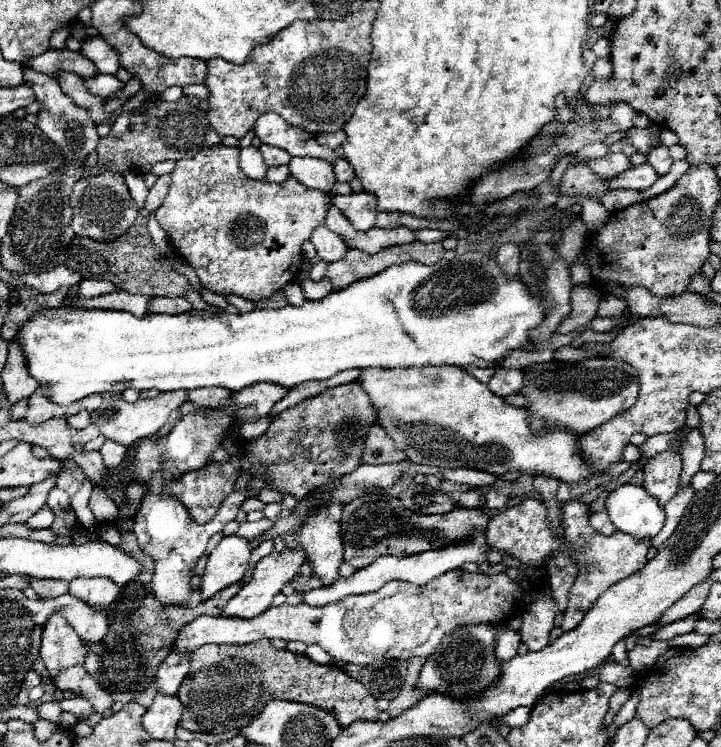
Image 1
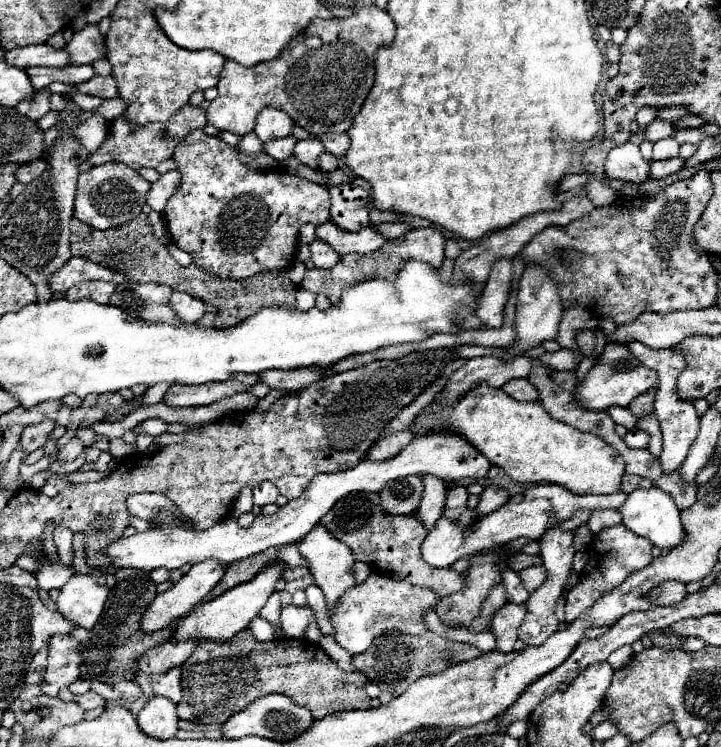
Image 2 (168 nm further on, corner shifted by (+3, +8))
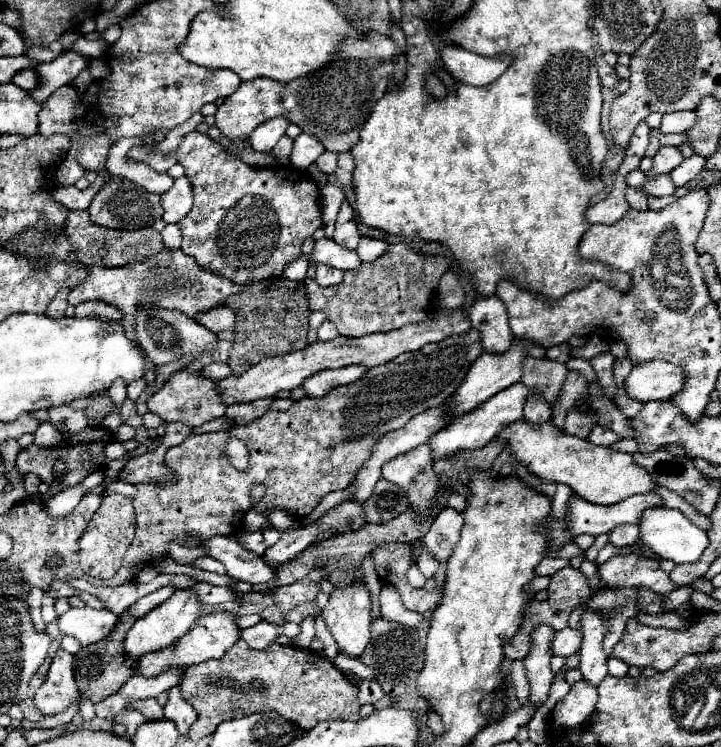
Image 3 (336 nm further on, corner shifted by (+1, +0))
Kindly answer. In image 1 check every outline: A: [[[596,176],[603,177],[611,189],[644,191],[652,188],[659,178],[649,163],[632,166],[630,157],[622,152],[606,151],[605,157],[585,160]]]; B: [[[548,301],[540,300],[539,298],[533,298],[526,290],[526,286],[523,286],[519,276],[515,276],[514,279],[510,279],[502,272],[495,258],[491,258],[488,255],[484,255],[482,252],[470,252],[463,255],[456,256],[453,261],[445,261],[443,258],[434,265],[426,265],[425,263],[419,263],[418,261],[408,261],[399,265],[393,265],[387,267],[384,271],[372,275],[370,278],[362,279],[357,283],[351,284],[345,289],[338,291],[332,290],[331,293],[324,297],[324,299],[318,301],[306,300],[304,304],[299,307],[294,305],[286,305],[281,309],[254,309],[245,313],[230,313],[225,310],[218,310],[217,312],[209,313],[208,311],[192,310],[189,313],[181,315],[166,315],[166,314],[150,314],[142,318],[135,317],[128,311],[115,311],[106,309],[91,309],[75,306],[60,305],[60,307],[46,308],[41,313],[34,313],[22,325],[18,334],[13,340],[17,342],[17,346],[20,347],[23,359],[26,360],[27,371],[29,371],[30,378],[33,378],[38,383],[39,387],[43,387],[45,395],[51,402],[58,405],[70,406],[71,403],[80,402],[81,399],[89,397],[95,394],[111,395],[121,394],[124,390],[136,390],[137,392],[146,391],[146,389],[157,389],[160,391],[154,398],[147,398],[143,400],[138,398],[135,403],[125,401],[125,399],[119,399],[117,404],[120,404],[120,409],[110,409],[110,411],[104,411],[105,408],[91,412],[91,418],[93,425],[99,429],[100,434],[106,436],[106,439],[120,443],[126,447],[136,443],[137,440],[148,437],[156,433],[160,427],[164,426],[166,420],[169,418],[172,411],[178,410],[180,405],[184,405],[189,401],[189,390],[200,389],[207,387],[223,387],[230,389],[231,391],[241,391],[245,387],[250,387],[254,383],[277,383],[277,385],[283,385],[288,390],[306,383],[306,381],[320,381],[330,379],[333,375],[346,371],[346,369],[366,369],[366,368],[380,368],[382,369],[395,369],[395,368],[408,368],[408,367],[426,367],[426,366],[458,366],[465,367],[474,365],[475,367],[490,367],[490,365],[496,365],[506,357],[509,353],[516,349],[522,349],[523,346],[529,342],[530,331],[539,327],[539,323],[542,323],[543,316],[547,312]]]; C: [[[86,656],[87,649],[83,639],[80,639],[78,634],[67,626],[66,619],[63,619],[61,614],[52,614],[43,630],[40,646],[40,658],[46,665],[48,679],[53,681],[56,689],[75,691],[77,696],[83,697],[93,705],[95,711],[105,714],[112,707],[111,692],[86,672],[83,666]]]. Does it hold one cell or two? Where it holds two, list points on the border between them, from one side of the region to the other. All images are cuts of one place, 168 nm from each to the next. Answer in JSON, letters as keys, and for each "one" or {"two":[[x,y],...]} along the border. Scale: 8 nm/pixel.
{"A":{"two":[[632,167],[616,177],[606,180]]},"B":{"two":[[188,390],[179,388],[160,392]]},"C":{"two":[[82,666],[72,665],[52,680]]}}

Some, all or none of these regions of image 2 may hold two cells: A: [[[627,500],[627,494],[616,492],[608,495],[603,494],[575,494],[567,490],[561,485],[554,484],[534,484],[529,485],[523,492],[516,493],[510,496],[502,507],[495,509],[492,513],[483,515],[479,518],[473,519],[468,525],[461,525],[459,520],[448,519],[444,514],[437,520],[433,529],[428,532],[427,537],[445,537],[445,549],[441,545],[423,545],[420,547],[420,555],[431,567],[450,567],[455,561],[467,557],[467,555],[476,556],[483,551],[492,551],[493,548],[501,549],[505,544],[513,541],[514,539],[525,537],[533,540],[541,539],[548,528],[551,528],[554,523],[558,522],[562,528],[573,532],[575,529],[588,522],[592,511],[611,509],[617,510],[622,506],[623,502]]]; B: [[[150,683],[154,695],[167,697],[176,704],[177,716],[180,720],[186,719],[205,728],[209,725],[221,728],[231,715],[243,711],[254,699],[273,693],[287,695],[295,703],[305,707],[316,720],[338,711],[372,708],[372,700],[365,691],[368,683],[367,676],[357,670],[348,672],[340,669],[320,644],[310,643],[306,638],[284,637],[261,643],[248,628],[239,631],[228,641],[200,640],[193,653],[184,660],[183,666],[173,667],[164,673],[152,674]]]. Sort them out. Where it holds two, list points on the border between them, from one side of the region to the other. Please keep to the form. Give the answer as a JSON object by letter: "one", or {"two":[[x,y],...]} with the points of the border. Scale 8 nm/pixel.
{"A":"one","B":{"two":[[181,666],[181,698],[177,704]]}}

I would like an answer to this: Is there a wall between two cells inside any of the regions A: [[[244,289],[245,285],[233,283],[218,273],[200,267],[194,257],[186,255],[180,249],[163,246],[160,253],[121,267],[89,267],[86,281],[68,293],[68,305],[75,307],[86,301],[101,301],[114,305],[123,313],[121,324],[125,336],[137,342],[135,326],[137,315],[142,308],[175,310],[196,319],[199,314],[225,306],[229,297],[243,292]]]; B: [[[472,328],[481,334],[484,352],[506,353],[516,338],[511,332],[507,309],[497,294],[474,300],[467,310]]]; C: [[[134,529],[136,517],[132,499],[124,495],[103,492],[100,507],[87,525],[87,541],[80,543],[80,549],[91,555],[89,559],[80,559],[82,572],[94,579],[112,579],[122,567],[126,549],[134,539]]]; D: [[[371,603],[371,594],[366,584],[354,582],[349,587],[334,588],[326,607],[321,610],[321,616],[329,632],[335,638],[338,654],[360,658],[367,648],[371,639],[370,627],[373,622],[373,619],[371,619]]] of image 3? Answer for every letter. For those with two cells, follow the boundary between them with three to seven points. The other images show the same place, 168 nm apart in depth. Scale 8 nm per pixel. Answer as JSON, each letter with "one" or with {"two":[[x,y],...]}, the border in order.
{"A":"one","B":"one","C":"one","D":"one"}

